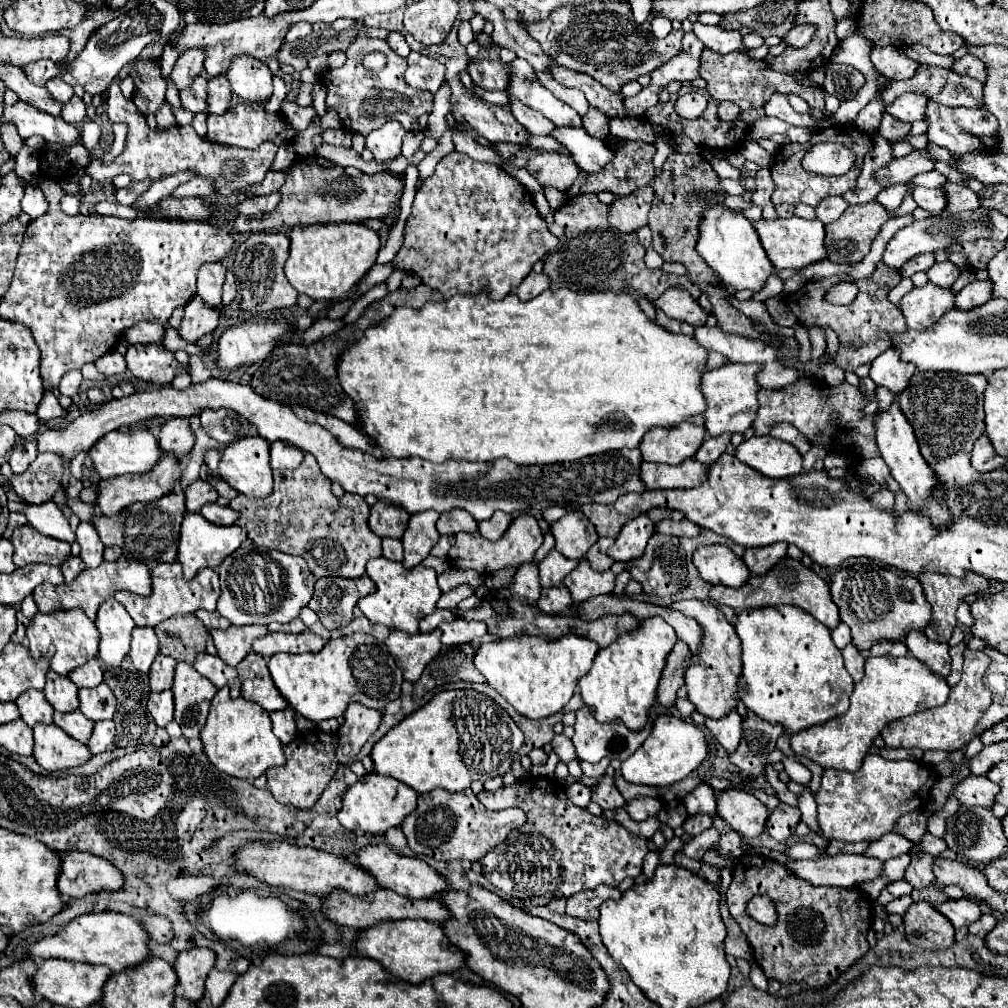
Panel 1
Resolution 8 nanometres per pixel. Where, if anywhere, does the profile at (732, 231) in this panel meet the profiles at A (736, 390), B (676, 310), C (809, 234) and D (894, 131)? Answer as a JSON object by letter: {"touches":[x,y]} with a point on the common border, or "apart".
{"A":"apart","B":"apart","C":{"touches":[763,246]},"D":"apart"}

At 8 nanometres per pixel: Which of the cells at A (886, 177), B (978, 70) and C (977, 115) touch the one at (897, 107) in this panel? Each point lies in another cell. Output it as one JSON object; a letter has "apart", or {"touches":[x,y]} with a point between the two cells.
{"A":"apart","B":"apart","C":{"touches":[925,109]}}

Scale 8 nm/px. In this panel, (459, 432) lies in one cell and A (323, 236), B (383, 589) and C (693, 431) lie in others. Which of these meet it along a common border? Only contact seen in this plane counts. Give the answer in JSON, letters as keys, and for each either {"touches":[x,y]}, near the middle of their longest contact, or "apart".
{"A":"apart","B":"apart","C":{"touches":[667,429]}}

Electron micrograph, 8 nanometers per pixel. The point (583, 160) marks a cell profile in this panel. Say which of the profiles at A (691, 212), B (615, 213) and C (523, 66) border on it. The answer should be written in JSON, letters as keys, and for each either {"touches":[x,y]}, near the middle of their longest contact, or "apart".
{"A":"apart","B":"apart","C":{"touches":[568,125]}}

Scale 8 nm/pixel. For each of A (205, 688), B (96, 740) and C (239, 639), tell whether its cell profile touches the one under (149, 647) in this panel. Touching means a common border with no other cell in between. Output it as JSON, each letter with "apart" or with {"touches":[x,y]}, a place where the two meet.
{"A":"apart","B":"apart","C":"apart"}

